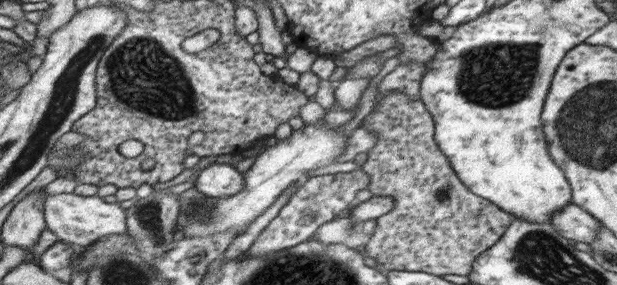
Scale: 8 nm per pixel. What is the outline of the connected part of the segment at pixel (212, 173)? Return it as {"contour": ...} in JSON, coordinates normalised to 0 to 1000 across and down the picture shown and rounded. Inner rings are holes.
{"contour":[[[352,572],[331,589],[314,653],[335,691],[365,695],[394,660],[394,614],[373,575]]]}

